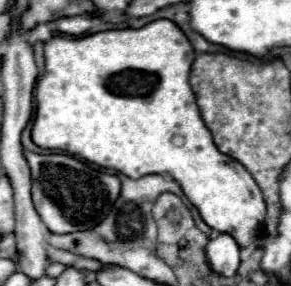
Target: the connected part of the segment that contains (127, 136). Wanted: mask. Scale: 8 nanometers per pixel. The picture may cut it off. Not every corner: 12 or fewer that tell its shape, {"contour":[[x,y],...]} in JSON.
{"contour":[[171,20],[45,42],[31,138],[261,240]]}

